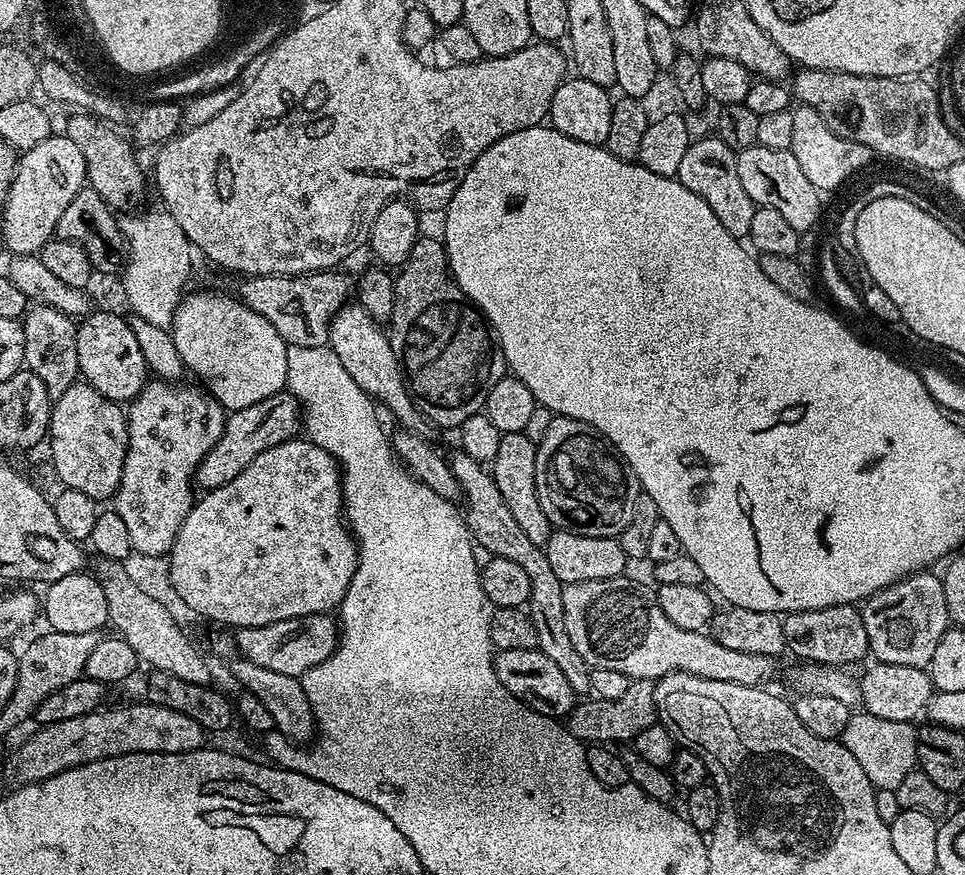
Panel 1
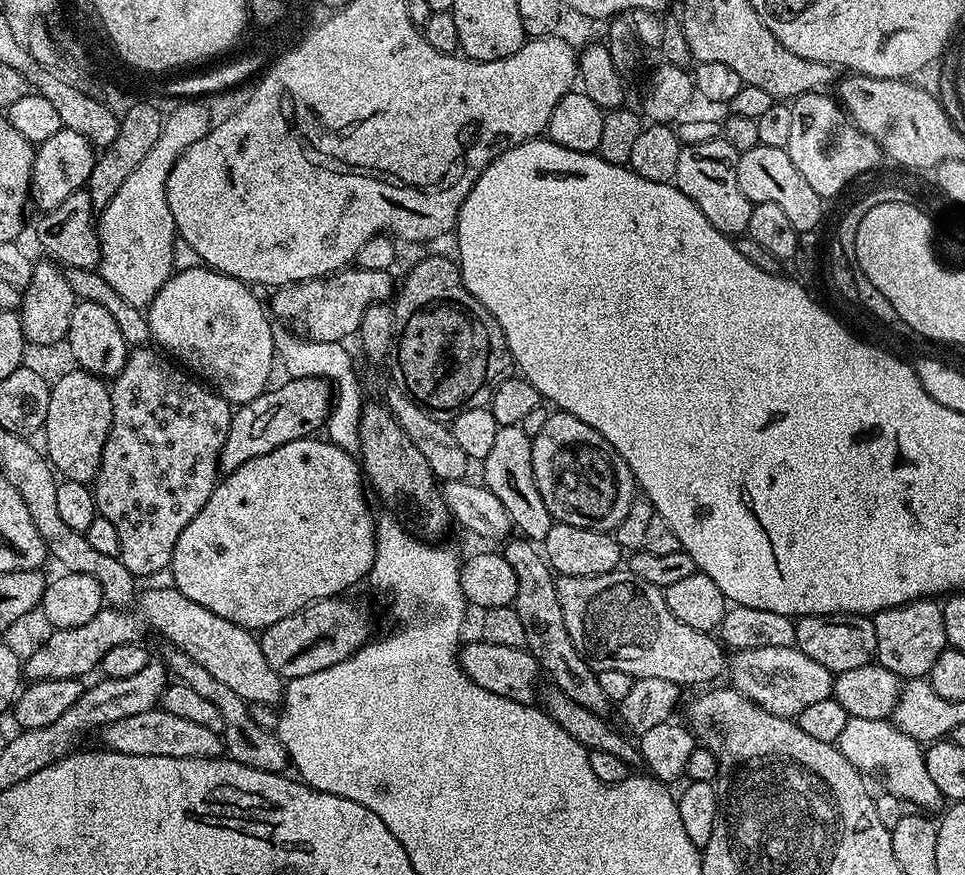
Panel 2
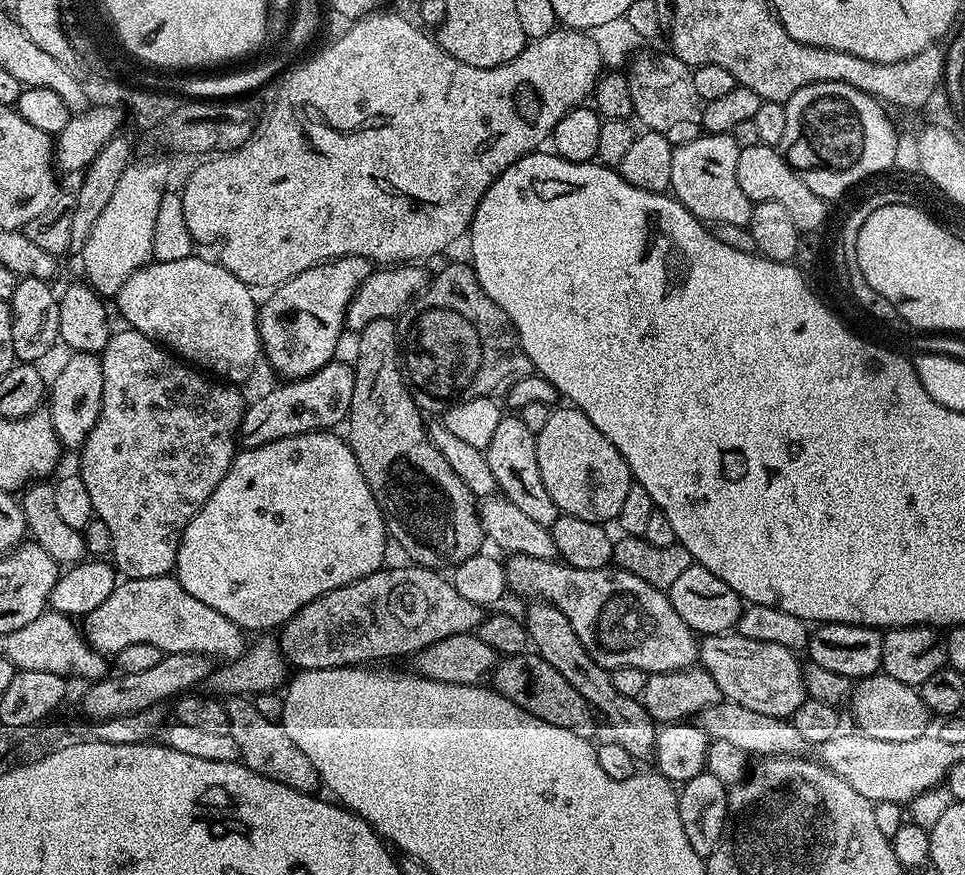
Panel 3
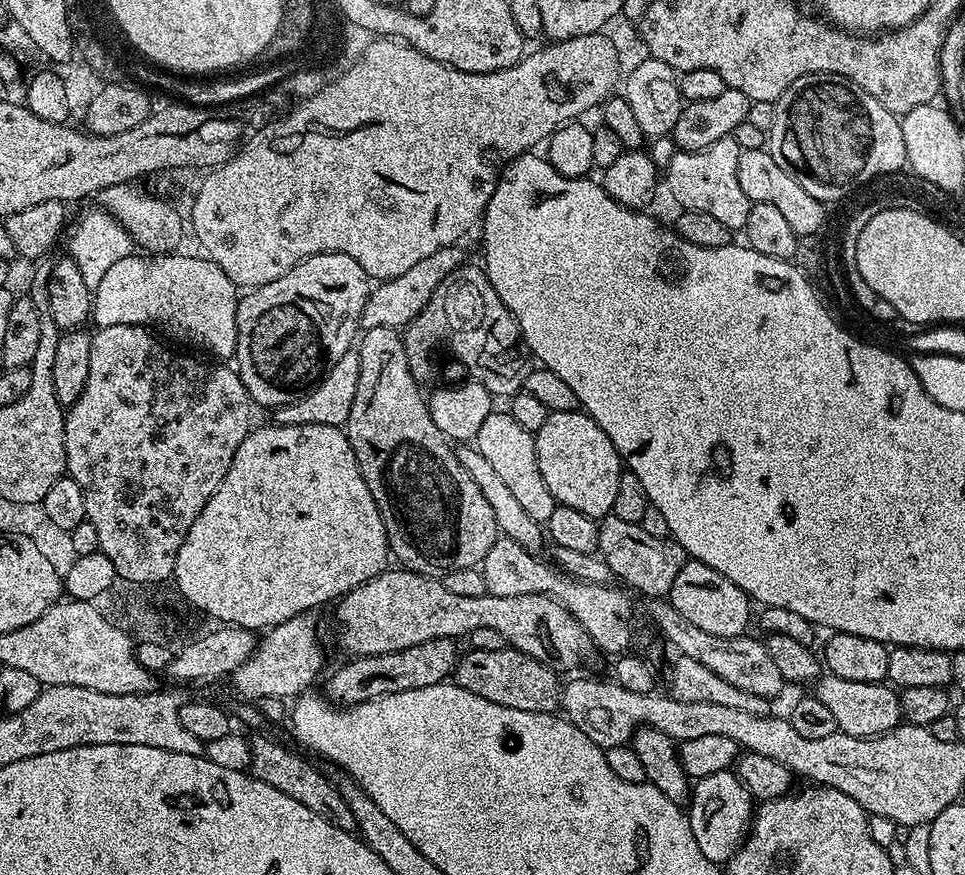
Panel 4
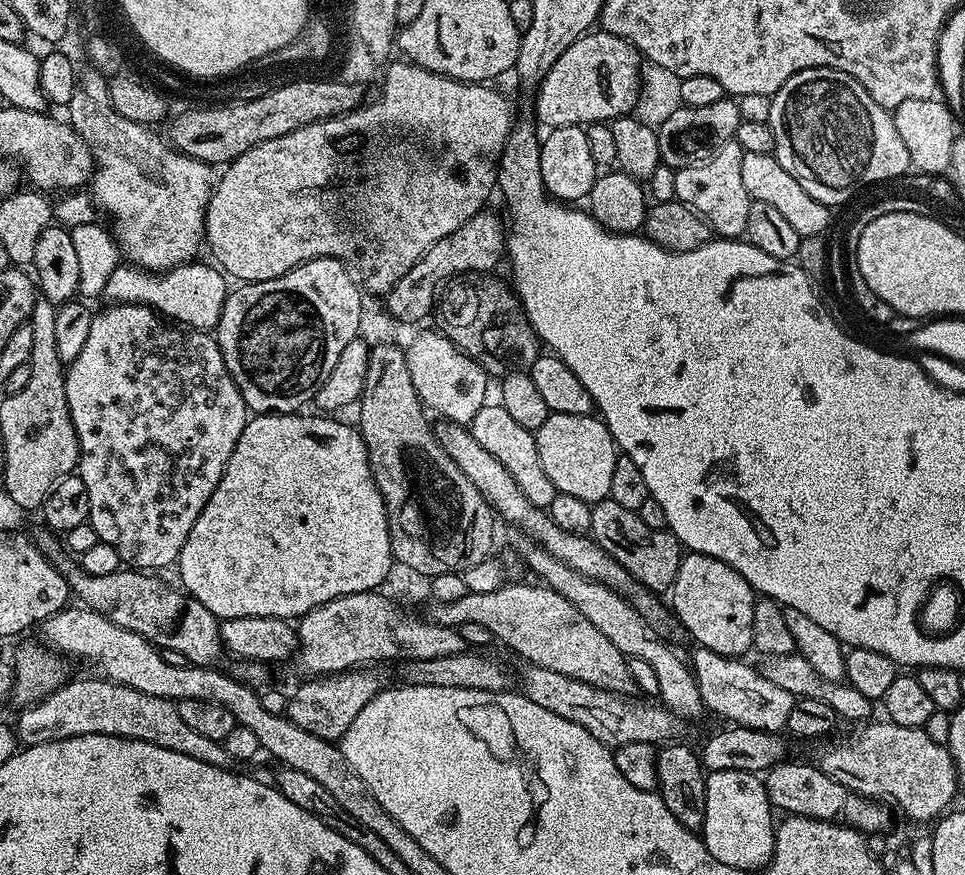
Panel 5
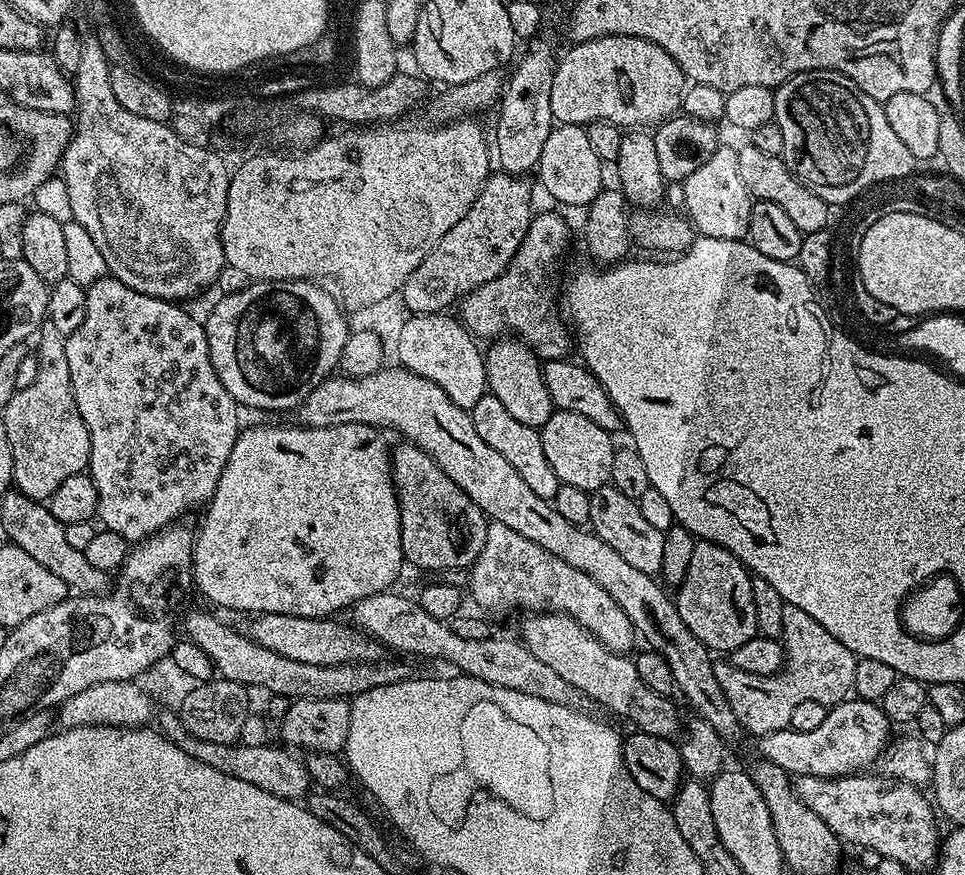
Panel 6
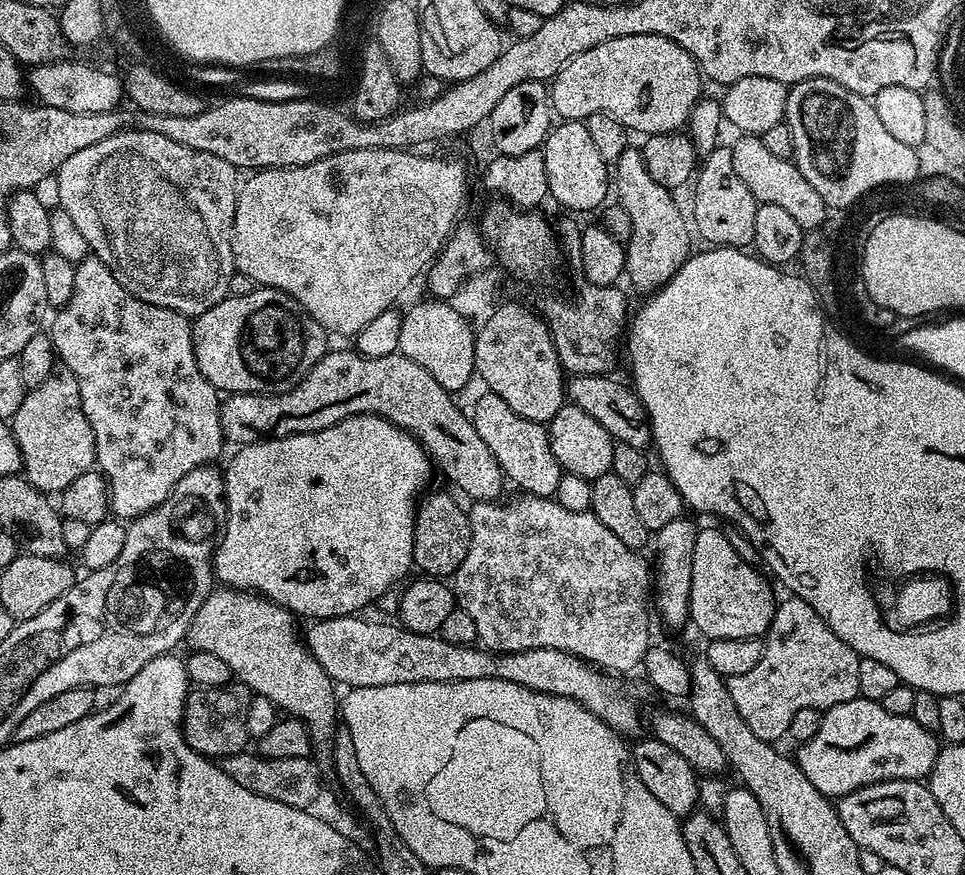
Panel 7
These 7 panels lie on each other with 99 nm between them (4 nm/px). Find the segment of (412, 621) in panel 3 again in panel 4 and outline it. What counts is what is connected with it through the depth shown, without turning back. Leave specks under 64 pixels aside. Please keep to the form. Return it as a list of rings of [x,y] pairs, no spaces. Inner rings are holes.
[[[385,570],[380,572],[373,580],[367,580],[362,586],[358,586],[353,592],[347,592],[339,600],[335,601],[336,608],[336,644],[344,652],[349,652],[349,657],[377,656],[387,652],[401,652],[410,646],[418,646],[422,642],[430,642],[434,638],[466,638],[474,630],[482,630],[487,626],[490,630],[498,630],[502,634],[505,645],[516,648],[522,654],[530,654],[538,662],[547,664],[553,669],[576,668],[584,664],[594,653],[594,645],[590,634],[558,602],[553,596],[546,594],[514,594],[514,598],[498,598],[487,594],[478,598],[465,598],[463,594],[450,594],[446,590],[443,579],[422,576],[418,572],[399,570],[392,572]]]

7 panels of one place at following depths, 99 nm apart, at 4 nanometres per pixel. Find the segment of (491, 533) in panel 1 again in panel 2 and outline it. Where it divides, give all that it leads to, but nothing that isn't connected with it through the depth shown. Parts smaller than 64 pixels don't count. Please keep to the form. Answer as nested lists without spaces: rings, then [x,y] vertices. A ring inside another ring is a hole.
[[[523,538],[509,539],[502,548],[506,562],[510,562],[510,566],[514,566],[514,574],[518,574],[518,594],[514,607],[518,618],[522,618],[522,627],[526,629],[527,649],[540,663],[547,679],[549,676],[552,679],[549,681],[570,698],[574,698],[578,706],[586,706],[586,710],[597,714],[607,713],[610,702],[606,694],[602,694],[602,686],[598,686],[597,671],[584,661],[580,651],[574,646],[572,635],[566,630],[566,618],[558,602],[554,573],[543,555],[532,548],[535,548],[533,541]]]

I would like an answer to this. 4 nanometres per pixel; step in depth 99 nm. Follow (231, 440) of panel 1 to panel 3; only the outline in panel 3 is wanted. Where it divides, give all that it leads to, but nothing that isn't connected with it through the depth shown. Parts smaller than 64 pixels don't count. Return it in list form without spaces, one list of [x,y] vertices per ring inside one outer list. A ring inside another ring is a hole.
[[[334,358],[301,380],[280,383],[284,384],[270,389],[265,396],[245,407],[238,437],[244,448],[266,446],[287,436],[332,430],[337,427],[335,424],[343,425],[347,421],[350,398],[354,398],[354,368],[351,363],[343,364],[340,358]]]

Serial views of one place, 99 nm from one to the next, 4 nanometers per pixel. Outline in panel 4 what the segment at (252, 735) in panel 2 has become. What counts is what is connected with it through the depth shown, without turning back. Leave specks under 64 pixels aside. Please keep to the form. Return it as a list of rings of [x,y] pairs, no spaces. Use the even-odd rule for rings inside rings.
[[[268,736],[251,737],[252,746],[252,766],[251,775],[258,777],[266,786],[274,786],[274,790],[282,790],[294,802],[302,802],[302,806],[310,806],[314,814],[326,818],[334,827],[341,828],[350,833],[357,831],[354,814],[346,806],[342,798],[339,787],[335,783],[331,784],[314,765],[308,760],[303,760],[296,752],[291,752],[284,744],[279,744],[276,740],[271,740]]]

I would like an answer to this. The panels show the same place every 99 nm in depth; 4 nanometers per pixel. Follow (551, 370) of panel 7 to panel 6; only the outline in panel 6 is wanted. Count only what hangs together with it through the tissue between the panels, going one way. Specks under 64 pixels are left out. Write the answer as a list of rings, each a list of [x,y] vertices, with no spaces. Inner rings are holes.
[[[500,338],[492,349],[487,349],[484,365],[488,379],[487,391],[513,418],[523,422],[525,426],[540,429],[553,414],[550,390],[546,390],[542,361],[523,340],[519,338]]]

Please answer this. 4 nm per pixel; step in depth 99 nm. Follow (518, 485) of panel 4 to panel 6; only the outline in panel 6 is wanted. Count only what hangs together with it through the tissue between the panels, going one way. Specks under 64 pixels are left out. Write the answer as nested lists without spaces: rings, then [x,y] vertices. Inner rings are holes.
[[[490,394],[478,398],[478,402],[470,411],[474,430],[478,430],[482,442],[486,442],[486,446],[492,447],[493,450],[498,450],[498,454],[502,454],[502,458],[506,458],[506,462],[514,466],[522,482],[526,482],[526,486],[530,486],[530,490],[538,494],[538,498],[551,502],[554,494],[558,494],[558,486],[561,483],[554,470],[550,470],[550,462],[546,462],[539,431],[518,422],[518,418],[513,418],[506,410],[506,406],[502,406],[502,402],[498,402],[498,398]]]

